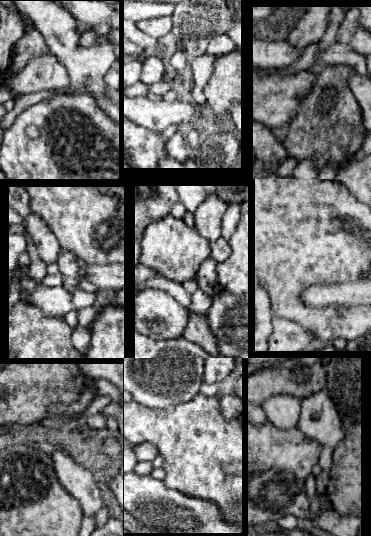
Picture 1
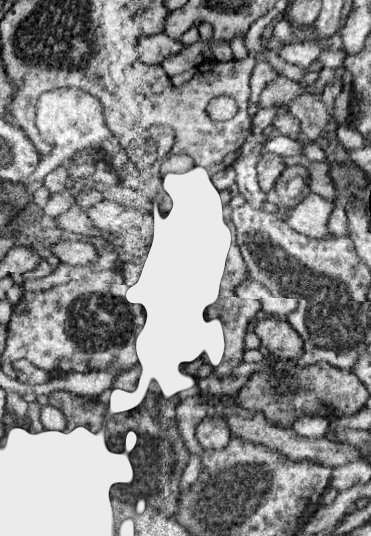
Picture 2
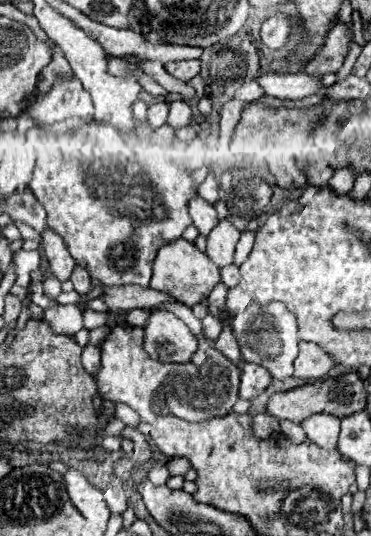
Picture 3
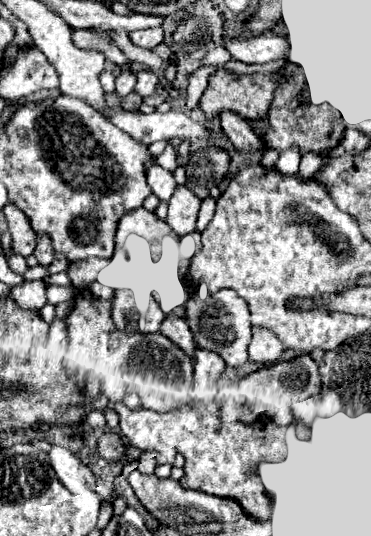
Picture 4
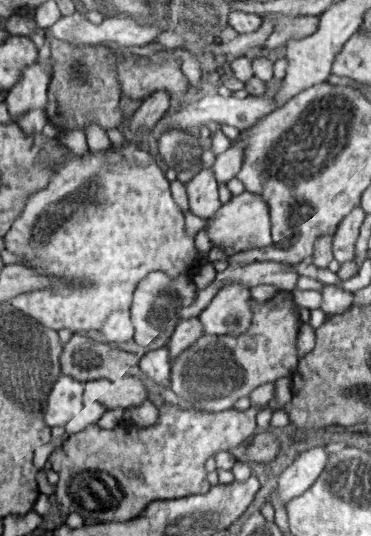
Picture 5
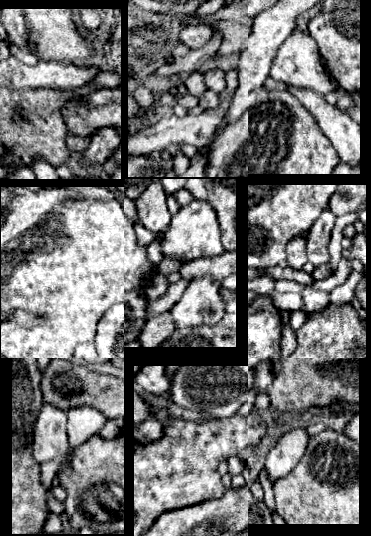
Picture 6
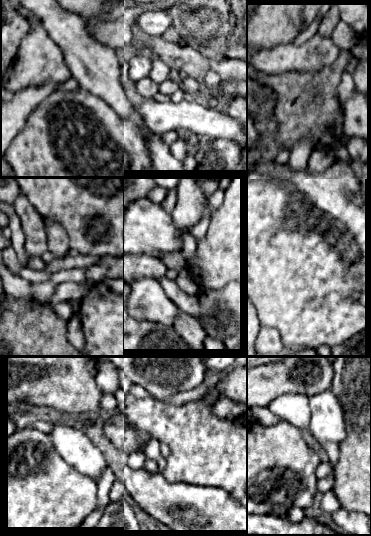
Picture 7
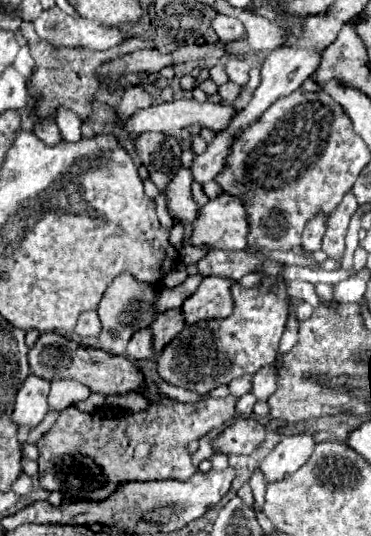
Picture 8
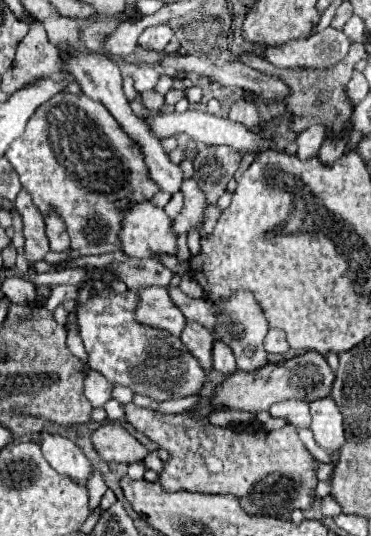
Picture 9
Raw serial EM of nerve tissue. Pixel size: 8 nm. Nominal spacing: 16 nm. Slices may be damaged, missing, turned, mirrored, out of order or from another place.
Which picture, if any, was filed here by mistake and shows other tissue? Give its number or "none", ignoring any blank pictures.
2

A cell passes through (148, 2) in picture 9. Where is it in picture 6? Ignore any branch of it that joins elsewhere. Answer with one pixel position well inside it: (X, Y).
(211, 7)

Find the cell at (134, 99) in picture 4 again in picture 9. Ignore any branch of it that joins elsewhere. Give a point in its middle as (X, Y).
(153, 101)

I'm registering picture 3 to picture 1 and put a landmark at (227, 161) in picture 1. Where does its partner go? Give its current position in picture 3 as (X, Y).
(260, 207)

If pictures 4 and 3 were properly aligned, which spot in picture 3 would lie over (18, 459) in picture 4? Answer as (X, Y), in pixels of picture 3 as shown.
(32, 480)

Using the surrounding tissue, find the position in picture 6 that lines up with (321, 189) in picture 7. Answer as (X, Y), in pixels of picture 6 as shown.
(26, 210)

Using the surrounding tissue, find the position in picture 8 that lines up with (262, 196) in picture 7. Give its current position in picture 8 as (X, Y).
(105, 179)

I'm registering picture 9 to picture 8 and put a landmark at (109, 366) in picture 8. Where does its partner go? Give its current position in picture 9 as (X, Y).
(252, 382)

